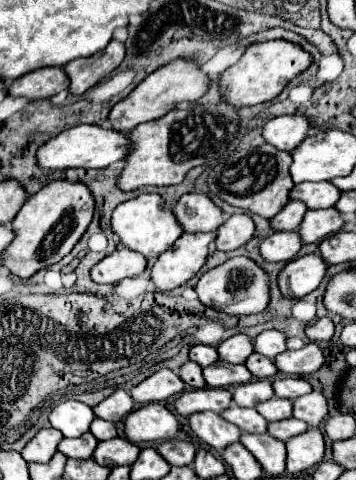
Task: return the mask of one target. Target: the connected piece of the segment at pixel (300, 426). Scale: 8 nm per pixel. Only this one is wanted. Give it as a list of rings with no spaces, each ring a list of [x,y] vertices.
[[[286,418],[286,420],[280,420],[280,422],[270,422],[268,424],[268,432],[274,436],[274,438],[280,438],[280,440],[290,440],[292,436],[298,436],[302,432],[306,432],[310,426],[298,418]]]

